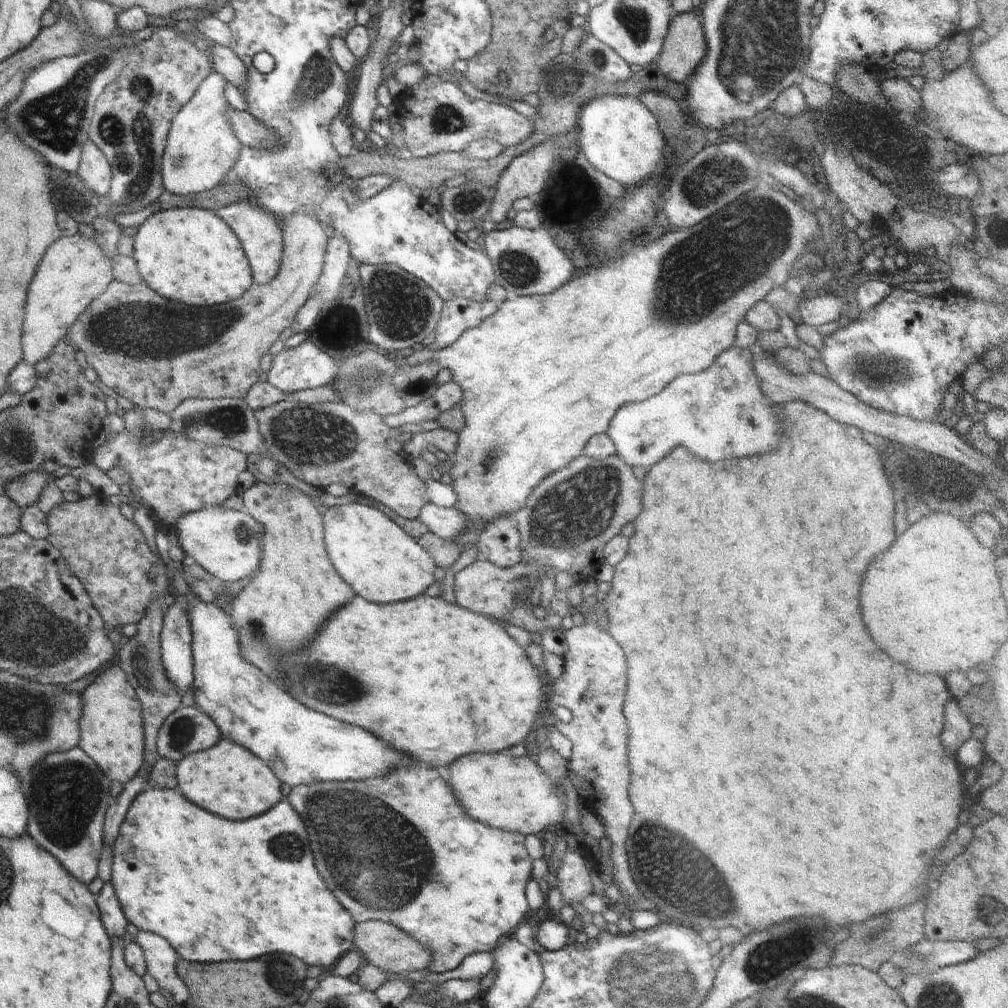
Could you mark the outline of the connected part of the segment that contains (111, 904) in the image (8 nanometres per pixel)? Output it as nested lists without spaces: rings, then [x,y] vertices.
[[[111,882],[97,887],[98,904],[102,911],[102,924],[108,930],[109,936],[128,939],[126,927],[129,919],[121,908],[120,898]]]

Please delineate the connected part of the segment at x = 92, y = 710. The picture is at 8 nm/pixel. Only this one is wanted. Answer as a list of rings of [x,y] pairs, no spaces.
[[[119,662],[108,665],[97,675],[95,680],[80,692],[84,701],[84,714],[81,716],[79,746],[97,762],[98,768],[102,768],[102,772],[105,772],[109,780],[127,784],[140,774],[145,764],[145,718],[140,716],[137,691]]]

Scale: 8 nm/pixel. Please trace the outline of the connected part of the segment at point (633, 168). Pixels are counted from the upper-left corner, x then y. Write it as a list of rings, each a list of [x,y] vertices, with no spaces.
[[[596,96],[585,104],[579,116],[580,146],[596,170],[625,187],[652,180],[660,172],[666,160],[667,142],[654,114],[639,98]]]

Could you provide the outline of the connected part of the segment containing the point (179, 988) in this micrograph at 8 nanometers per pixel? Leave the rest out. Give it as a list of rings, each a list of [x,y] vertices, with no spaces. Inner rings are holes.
[[[139,930],[133,940],[144,952],[146,968],[150,976],[156,980],[160,989],[166,989],[171,993],[172,1002],[183,1007],[190,998],[190,988],[182,982],[176,972],[176,964],[181,957],[167,940],[153,932]]]

